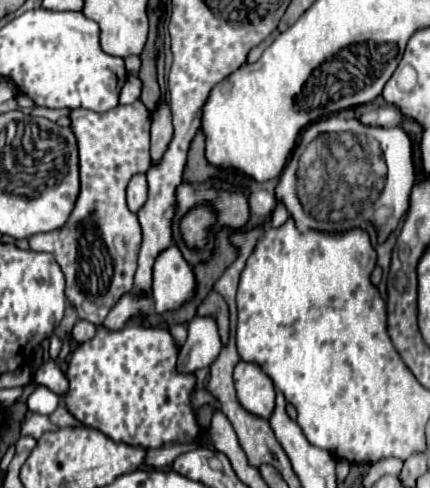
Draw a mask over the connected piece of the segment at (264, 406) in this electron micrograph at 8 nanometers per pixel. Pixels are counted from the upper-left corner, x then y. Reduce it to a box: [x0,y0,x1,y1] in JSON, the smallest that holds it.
[234,361,274,419]

